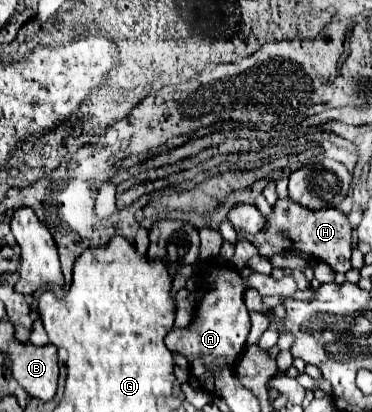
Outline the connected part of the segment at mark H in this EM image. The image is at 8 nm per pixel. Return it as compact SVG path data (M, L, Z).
M290 199L276 201L274 213L266 217L266 229L256 237L248 237L258 249L262 257L270 257L280 251L302 251L308 257L320 259L328 263L334 271L346 273L350 271L350 235L352 229L348 225L348 217L342 215L338 209L324 209L324 211L310 211Z

